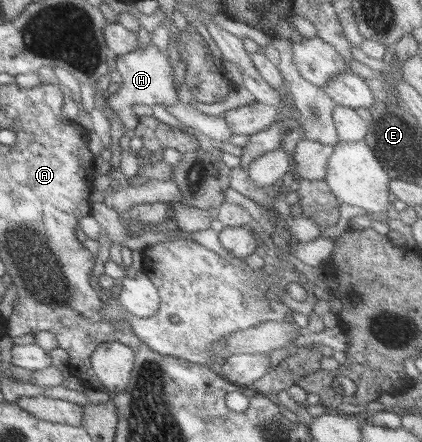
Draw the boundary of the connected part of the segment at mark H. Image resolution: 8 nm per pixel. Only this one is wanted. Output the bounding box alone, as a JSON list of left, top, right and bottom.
[106,43,178,131]

